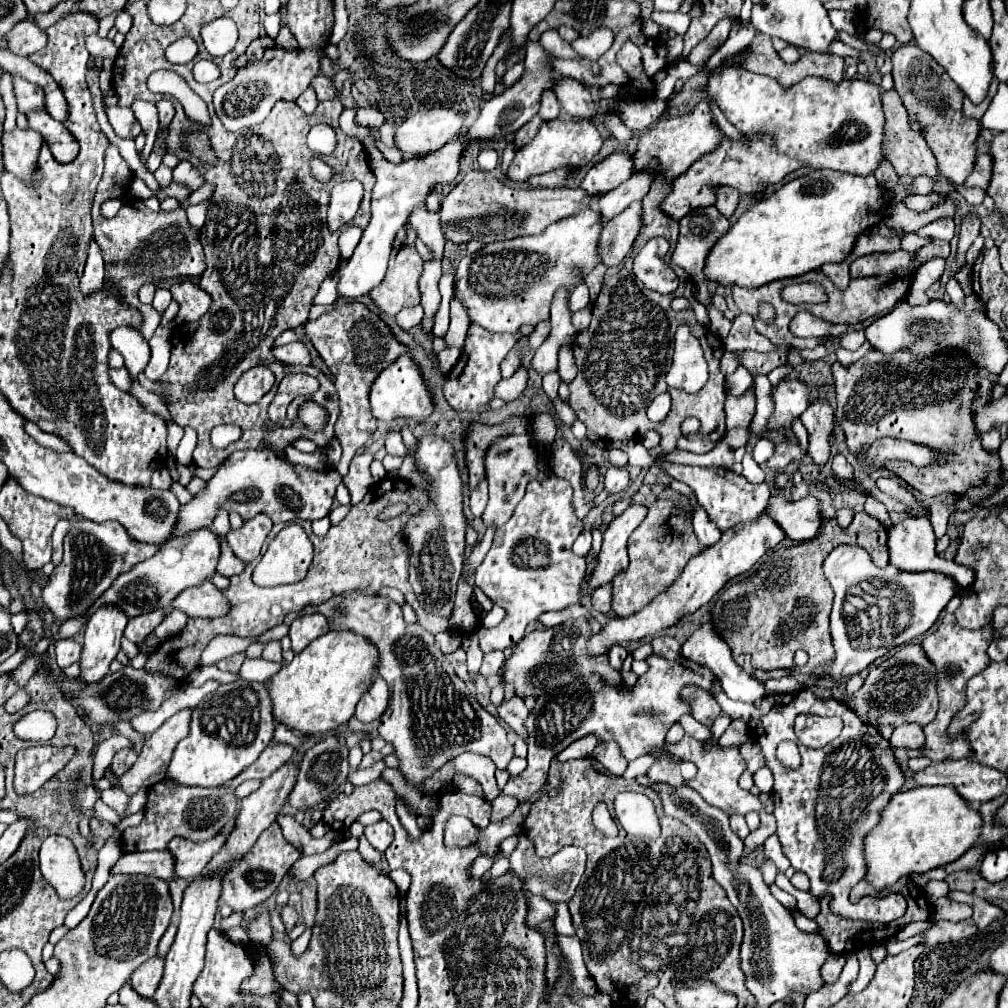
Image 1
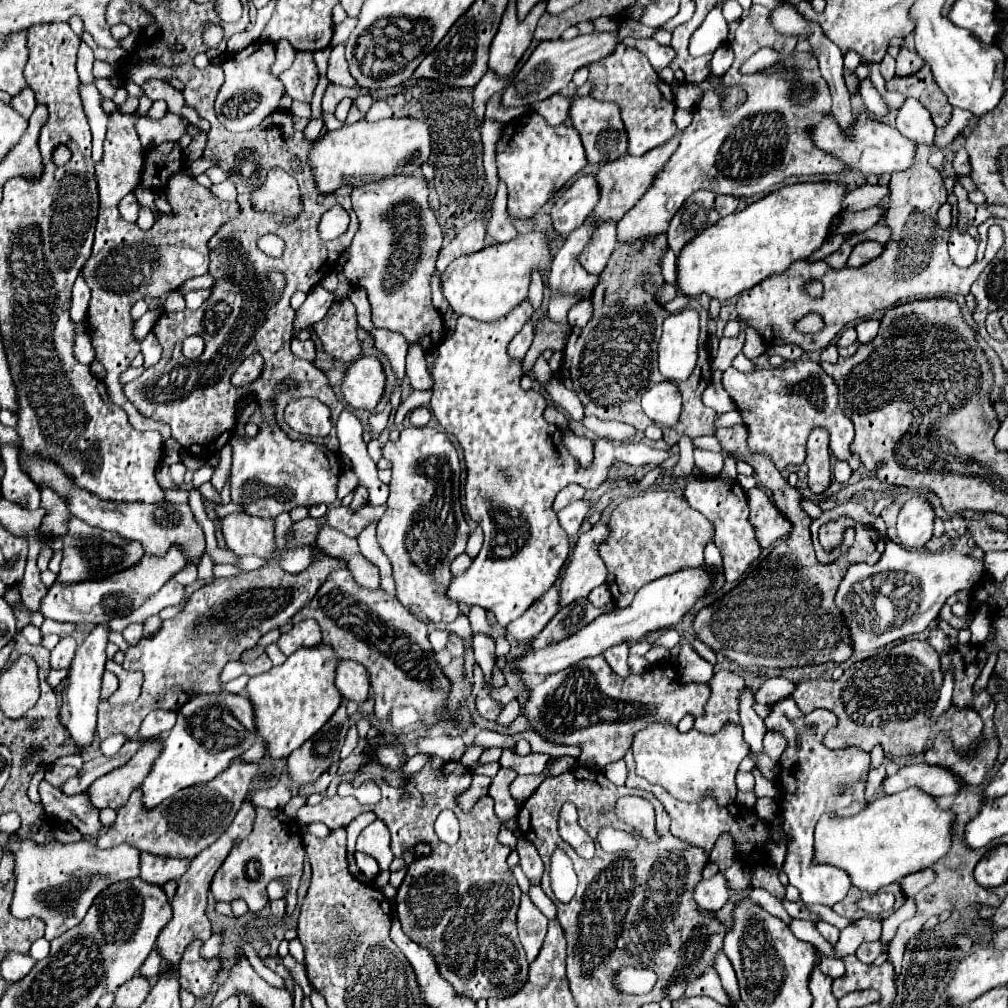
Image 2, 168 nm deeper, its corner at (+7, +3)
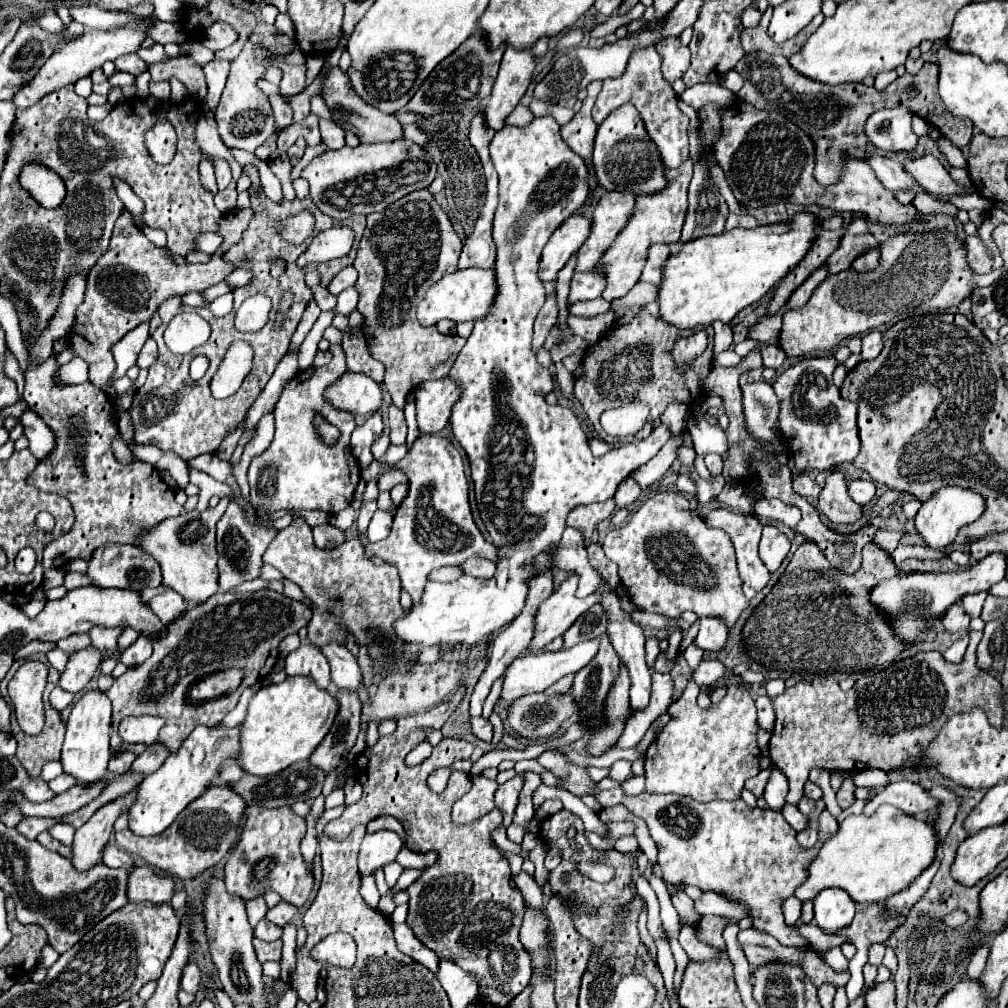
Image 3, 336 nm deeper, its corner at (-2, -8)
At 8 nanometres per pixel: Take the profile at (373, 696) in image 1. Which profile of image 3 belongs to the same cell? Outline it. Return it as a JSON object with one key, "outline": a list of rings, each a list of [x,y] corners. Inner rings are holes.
{"outline":[[[329,642],[321,646],[325,658],[331,666],[331,682],[333,688],[349,688],[359,690],[361,686],[361,670],[357,664],[357,658],[339,642]]]}

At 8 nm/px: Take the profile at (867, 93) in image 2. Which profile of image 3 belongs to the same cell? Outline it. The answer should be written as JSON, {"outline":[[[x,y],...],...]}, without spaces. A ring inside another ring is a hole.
{"outline":[[[907,108],[879,110],[865,122],[867,140],[879,150],[913,152],[919,138],[911,130],[911,118]]]}

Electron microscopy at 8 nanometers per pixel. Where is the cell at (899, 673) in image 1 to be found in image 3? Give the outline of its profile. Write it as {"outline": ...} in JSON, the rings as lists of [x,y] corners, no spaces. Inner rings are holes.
{"outline":[[[971,632],[971,642],[967,654],[959,664],[945,662],[939,652],[919,652],[911,658],[891,664],[885,670],[879,670],[871,676],[865,676],[855,682],[849,692],[843,692],[835,680],[813,680],[813,682],[797,682],[795,686],[787,688],[779,698],[775,698],[775,728],[769,740],[769,756],[773,764],[787,776],[789,780],[789,794],[787,802],[797,804],[804,796],[804,786],[809,778],[809,770],[825,768],[829,772],[853,772],[853,770],[867,770],[879,768],[885,772],[893,772],[901,768],[909,758],[921,754],[923,746],[935,738],[941,730],[943,722],[953,714],[961,714],[963,710],[971,710],[975,706],[983,706],[989,714],[989,722],[993,726],[1003,726],[1005,722],[1005,698],[1003,686],[997,678],[993,678],[987,670],[977,666],[975,648],[981,640],[981,632]]]}

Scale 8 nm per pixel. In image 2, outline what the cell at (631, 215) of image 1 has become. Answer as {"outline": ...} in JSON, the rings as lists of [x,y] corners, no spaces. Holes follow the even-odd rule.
{"outline":[[[608,219],[592,235],[590,243],[586,245],[586,251],[582,251],[582,255],[580,255],[578,261],[582,263],[582,267],[586,267],[586,271],[590,271],[592,275],[598,275],[606,267],[610,255],[614,253],[616,243],[618,243],[618,237],[616,237],[616,221]]]}

